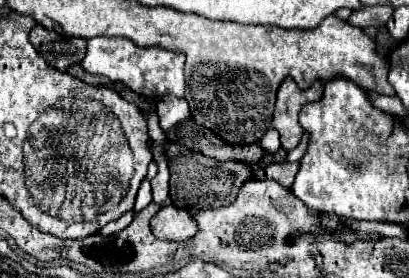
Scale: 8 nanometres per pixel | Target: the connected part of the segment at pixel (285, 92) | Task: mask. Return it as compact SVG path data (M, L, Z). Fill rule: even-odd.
M284 78L284 82L278 88L278 98L276 98L276 110L272 118L272 126L280 132L280 142L282 148L294 150L304 134L298 114L300 108L306 102L316 102L324 96L324 82L316 80L314 86L308 90L300 90L292 78Z

